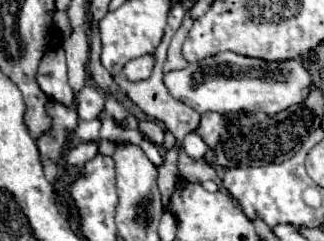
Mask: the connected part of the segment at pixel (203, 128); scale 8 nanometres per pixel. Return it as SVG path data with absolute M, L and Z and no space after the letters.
M202 115L202 123L196 129L196 133L206 141L206 145L212 149L216 147L220 135L226 131L226 123L220 119L220 115Z

